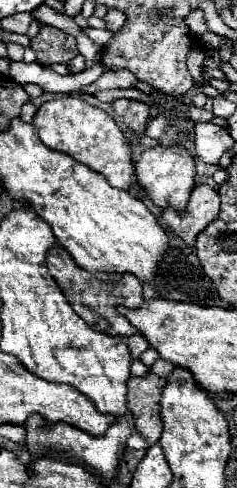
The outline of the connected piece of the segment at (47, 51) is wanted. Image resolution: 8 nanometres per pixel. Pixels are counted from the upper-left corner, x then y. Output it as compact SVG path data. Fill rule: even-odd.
M41 23L37 37L31 39L31 47L37 53L37 63L41 65L69 63L73 57L79 55L75 37L47 23Z

